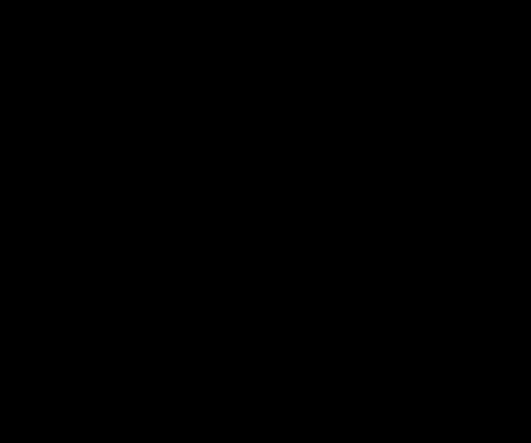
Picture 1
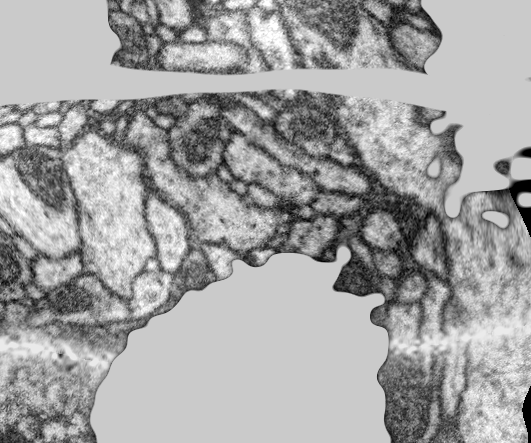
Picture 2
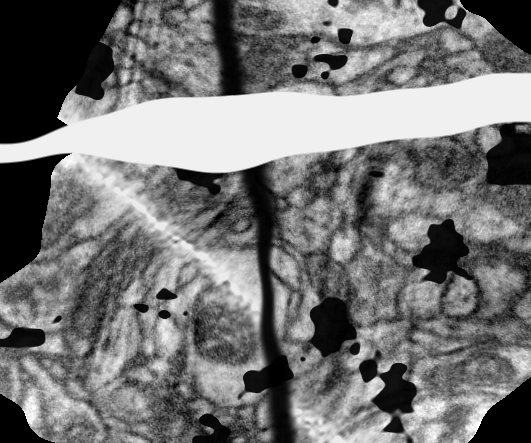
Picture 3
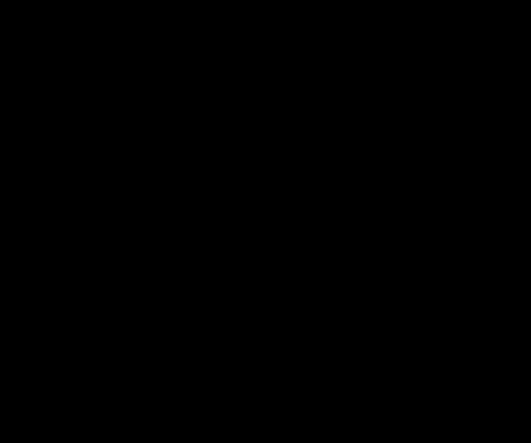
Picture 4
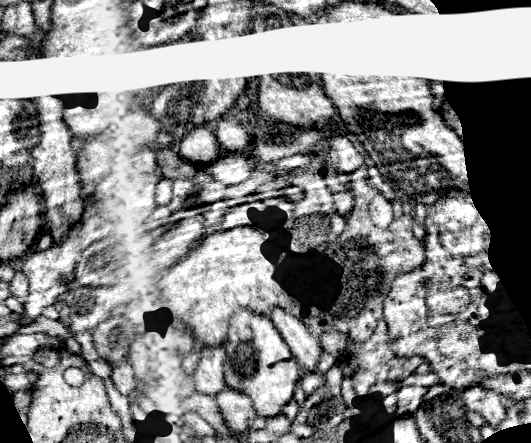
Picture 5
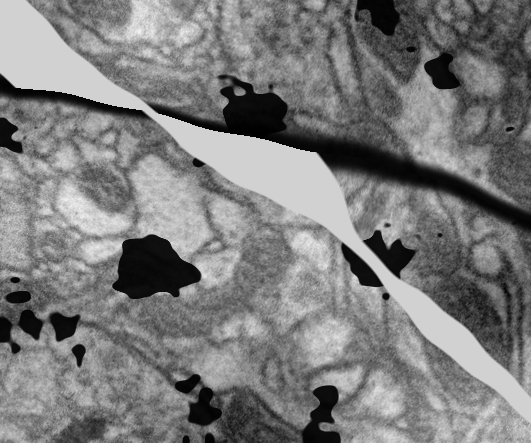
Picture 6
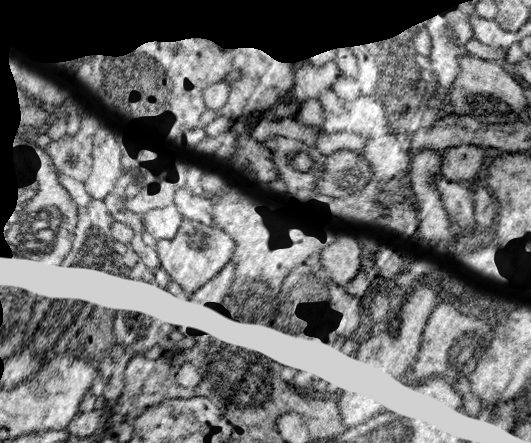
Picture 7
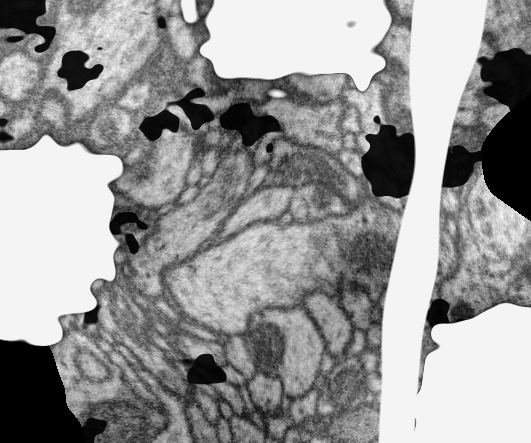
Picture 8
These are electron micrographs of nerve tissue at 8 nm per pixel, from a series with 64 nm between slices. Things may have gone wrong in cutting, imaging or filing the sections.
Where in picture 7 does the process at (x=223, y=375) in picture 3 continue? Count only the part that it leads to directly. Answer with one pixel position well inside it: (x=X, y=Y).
(x=199, y=253)

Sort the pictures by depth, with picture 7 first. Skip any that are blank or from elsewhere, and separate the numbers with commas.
7, 5, 8, 2, 6, 3

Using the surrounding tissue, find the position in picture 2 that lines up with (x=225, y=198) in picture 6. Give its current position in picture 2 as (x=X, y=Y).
(x=159, y=199)

